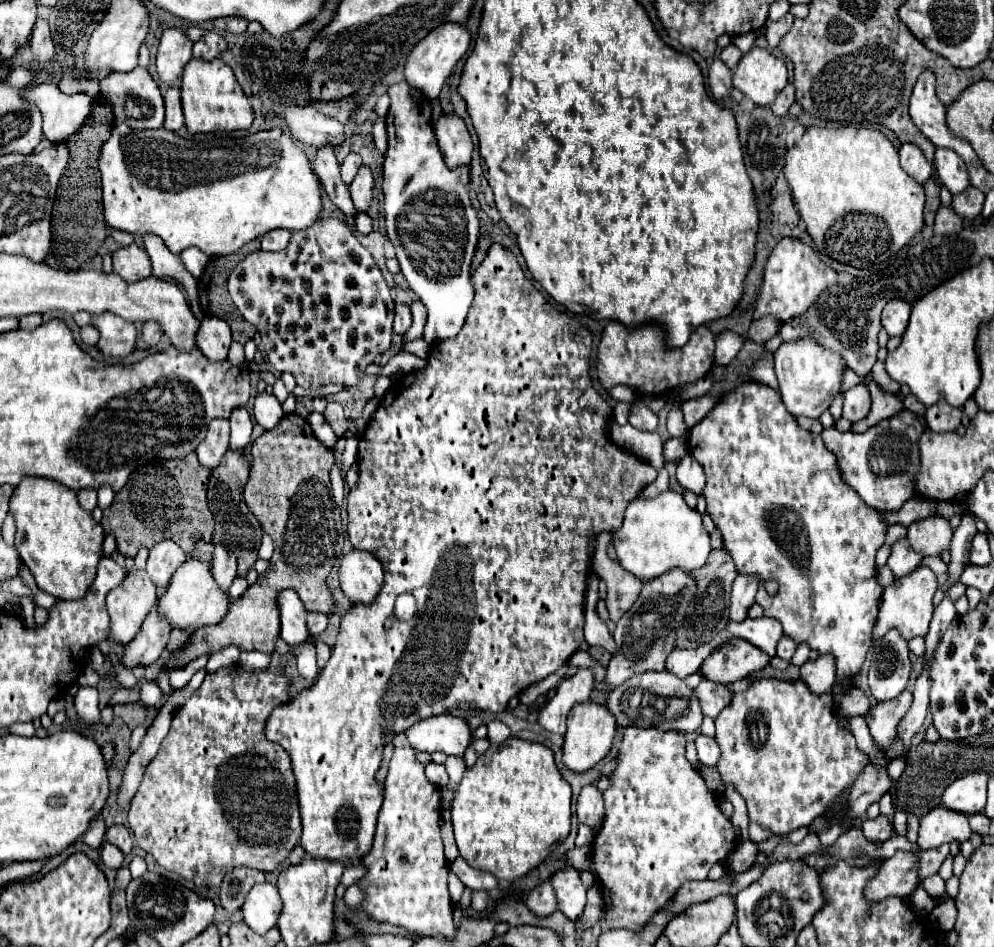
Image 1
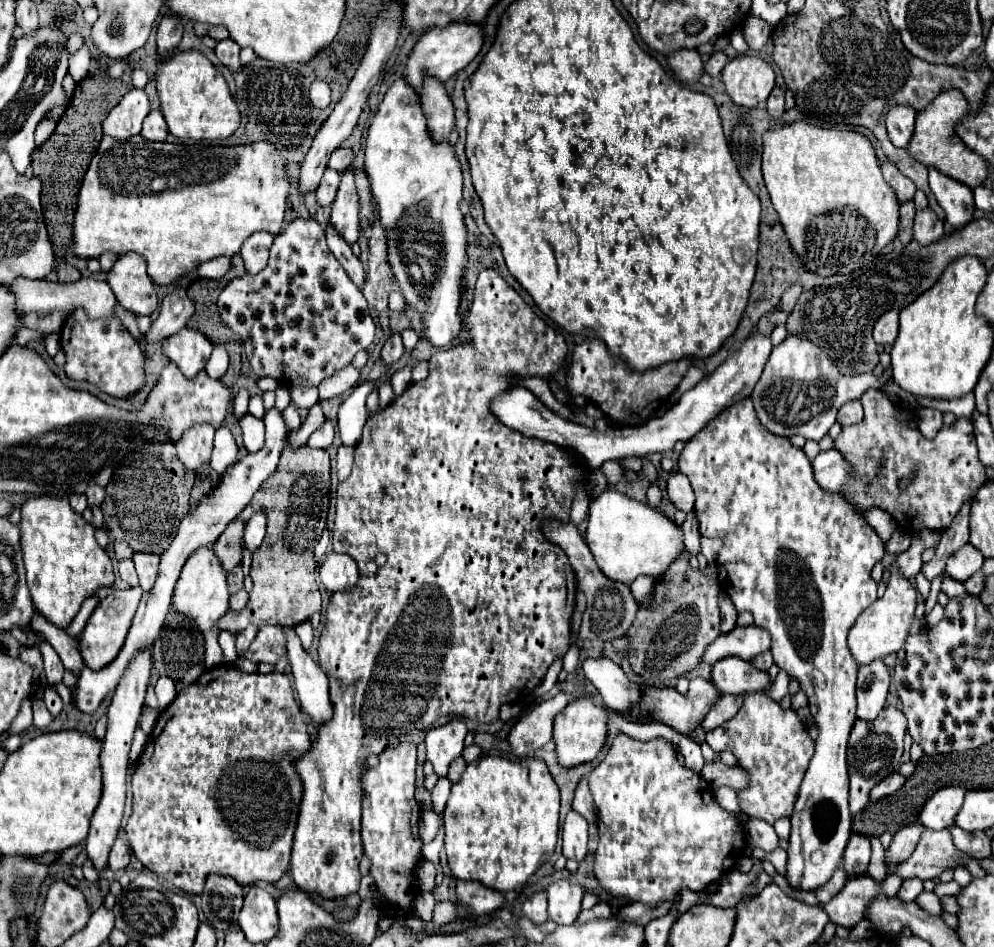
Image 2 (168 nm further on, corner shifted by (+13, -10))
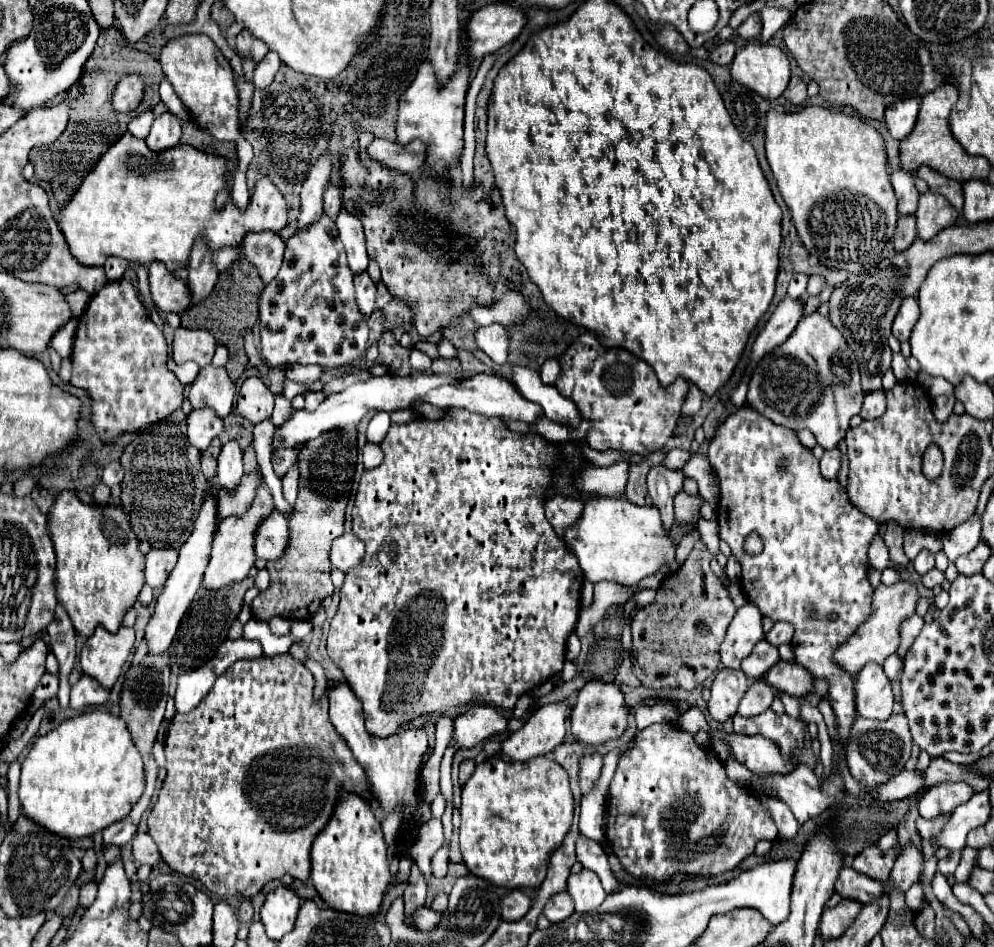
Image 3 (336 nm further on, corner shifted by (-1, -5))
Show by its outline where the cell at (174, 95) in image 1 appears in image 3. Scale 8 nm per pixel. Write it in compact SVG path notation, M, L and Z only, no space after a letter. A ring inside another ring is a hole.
M164 112L154 120L146 144L152 150L166 150L176 146L180 136L182 136L182 120L172 112Z

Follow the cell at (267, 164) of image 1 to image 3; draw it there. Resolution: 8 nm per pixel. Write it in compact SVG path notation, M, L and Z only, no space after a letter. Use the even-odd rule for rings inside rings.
M126 132L96 162L96 166L90 170L88 178L80 184L70 204L58 216L58 224L66 236L70 252L84 266L102 266L108 256L118 256L128 262L144 266L148 266L154 260L160 260L170 270L170 266L178 268L188 266L190 250L196 238L200 238L210 252L216 252L222 248L238 246L246 232L264 232L264 230L280 232L288 222L288 206L282 192L274 186L274 182L266 174L262 174L260 180L256 182L246 210L238 208L232 198L226 200L226 206L222 210L216 208L216 196L228 190L228 174L230 174L228 164L232 162L226 160L224 156L206 154L188 144L182 146L178 144L170 150L160 150L158 154L154 154L154 150L150 150L144 140L138 140L130 132Z

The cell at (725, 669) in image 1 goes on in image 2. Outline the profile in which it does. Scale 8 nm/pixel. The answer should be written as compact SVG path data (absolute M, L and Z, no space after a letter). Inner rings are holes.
M738 657L720 659L720 663L712 669L712 683L722 693L732 695L746 695L746 693L758 693L770 687L770 675L766 671L754 669L748 661Z

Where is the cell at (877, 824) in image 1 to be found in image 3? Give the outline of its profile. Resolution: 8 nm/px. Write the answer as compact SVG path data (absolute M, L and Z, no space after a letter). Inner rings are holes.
M866 846L862 852L854 856L852 868L874 878L880 882L886 882L890 878L890 870L896 860L896 850L880 850L878 846Z

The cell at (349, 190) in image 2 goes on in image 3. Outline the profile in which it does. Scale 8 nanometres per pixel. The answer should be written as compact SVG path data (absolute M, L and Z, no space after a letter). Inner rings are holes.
M340 210L336 218L336 226L338 226L340 240L346 248L346 256L348 256L348 264L352 272L366 270L368 254L366 254L366 240L364 240L364 228L360 218L346 210Z

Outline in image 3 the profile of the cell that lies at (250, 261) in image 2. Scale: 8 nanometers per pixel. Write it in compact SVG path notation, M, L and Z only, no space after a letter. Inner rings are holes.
M248 232L240 244L238 262L250 264L260 272L264 284L272 282L284 258L284 240L276 232Z

